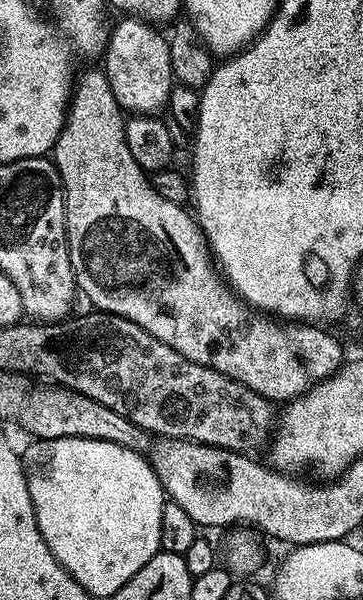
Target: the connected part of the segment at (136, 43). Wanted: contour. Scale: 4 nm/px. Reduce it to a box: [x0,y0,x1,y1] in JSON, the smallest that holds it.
[104,16,175,116]

